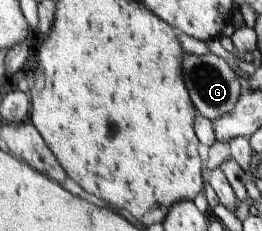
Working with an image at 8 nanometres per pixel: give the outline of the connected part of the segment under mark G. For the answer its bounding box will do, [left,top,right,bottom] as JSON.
[182,52,242,121]

